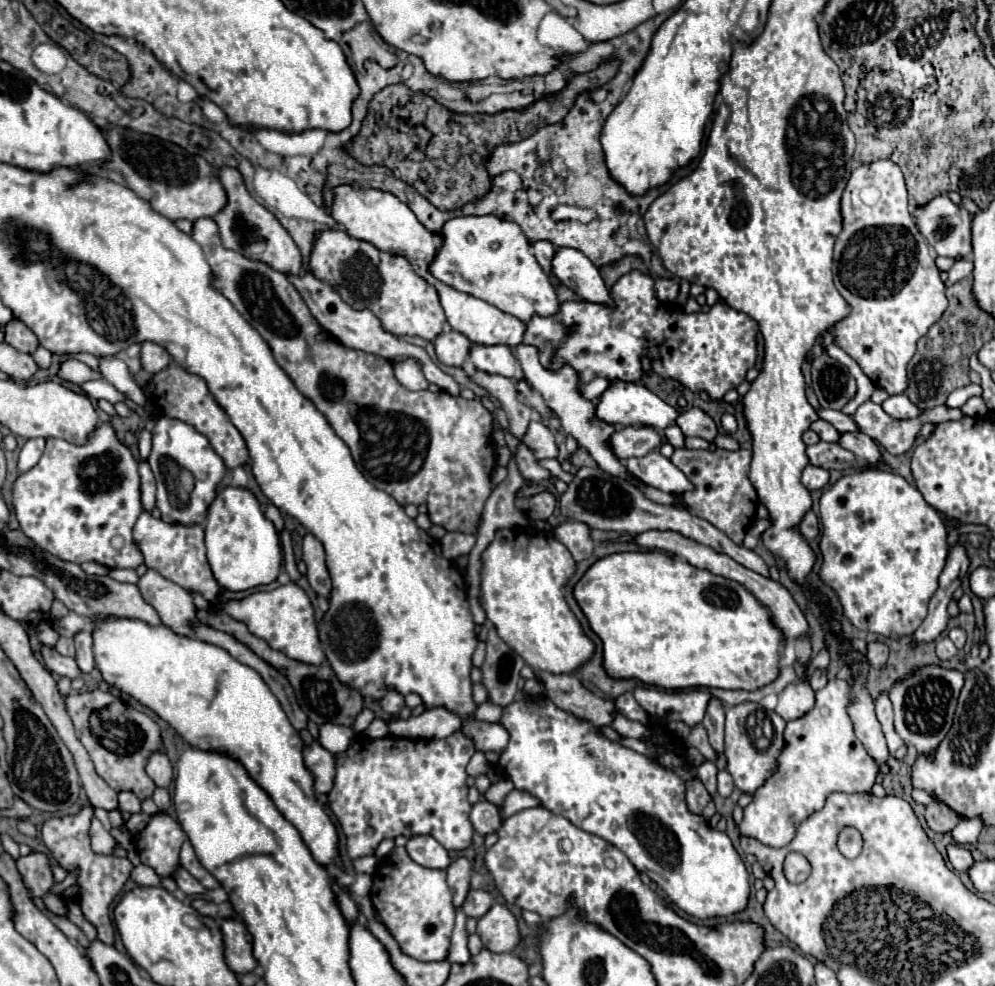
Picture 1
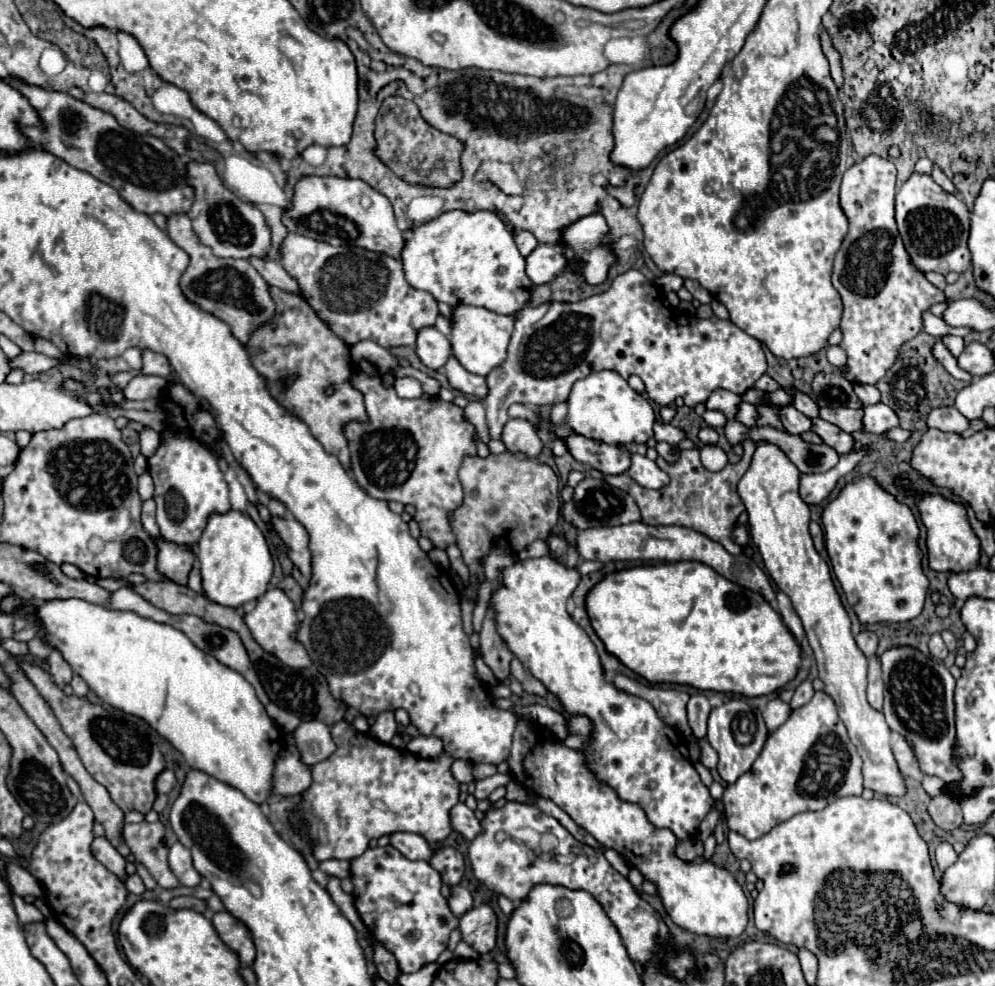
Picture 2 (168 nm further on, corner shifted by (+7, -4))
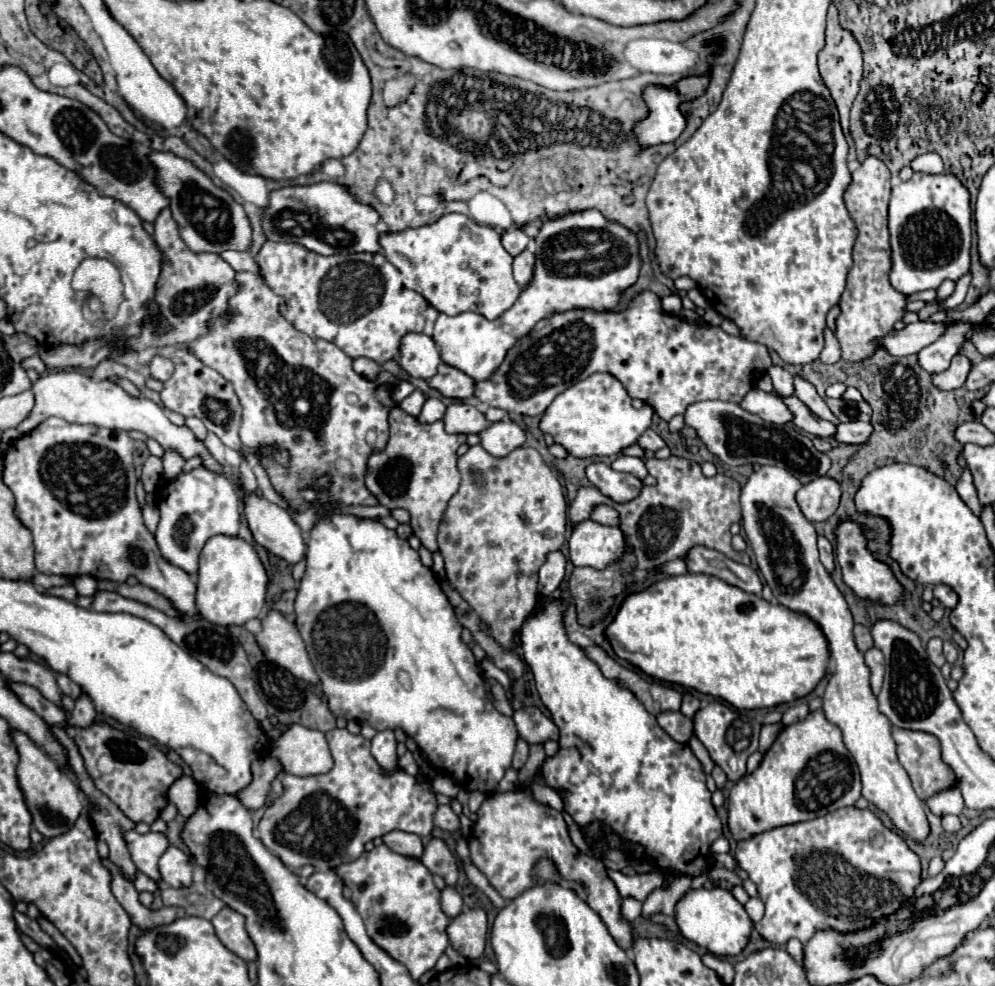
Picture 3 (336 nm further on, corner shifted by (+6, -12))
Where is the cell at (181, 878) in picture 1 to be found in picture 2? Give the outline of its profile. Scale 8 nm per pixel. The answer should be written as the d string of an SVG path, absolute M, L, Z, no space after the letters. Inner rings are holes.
M161 822L125 824L123 840L131 848L135 860L151 872L161 888L179 886L167 864L169 846L165 844L165 826Z

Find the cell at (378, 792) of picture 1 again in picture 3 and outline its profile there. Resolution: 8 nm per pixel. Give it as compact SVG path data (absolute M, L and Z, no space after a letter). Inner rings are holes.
M334 728L326 732L326 740L330 752L334 754L334 768L330 772L316 776L282 776L284 796L266 810L264 818L258 824L258 838L270 852L274 852L290 870L298 870L306 864L312 864L316 870L326 870L358 860L364 852L366 842L382 838L394 830L418 836L432 836L438 800L426 778L416 778L402 768L386 774L386 770L380 768L376 760L372 760L370 740L350 734L346 728Z

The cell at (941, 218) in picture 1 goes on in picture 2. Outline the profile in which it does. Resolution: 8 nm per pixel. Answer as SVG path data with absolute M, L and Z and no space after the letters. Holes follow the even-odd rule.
M913 172L899 186L895 194L895 220L905 250L919 272L939 272L945 276L949 272L961 274L967 270L971 262L967 248L969 210L955 194L945 192L929 174Z

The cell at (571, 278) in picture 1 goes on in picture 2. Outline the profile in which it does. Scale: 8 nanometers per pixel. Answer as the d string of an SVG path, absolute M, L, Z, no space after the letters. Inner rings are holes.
M537 246L525 258L525 272L535 286L551 282L551 278L559 276L567 266L567 258L559 246Z

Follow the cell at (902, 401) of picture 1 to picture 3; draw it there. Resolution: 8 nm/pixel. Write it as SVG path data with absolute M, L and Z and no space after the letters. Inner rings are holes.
M846 422L838 424L836 428L836 440L844 444L866 444L874 434L874 428L870 422Z

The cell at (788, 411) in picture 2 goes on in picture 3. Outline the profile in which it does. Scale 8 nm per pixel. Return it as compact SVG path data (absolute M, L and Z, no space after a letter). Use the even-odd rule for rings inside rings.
M752 388L746 398L740 402L740 406L762 420L768 420L772 424L788 424L792 422L792 412L790 408L780 400L776 394L762 392L760 388Z

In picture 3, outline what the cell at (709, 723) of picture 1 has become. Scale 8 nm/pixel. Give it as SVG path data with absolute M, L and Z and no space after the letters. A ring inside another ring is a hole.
M684 694L684 700L682 700L682 708L680 708L680 712L692 720L692 716L694 716L698 710L700 710L700 700L694 698L692 694Z

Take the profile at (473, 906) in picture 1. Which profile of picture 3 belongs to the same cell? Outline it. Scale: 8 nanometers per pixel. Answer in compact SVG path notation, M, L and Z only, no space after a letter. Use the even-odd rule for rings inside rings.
M446 886L446 888L442 890L442 910L444 910L444 914L446 914L448 918L456 918L456 916L462 912L462 906L464 906L462 896L460 896L454 888Z

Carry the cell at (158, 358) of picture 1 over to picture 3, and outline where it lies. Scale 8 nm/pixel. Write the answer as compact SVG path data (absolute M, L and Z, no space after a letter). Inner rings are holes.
M162 356L152 358L152 362L150 362L150 376L152 376L152 378L156 378L156 380L160 380L160 382L166 382L166 380L172 376L172 372L174 372L172 360L162 358Z

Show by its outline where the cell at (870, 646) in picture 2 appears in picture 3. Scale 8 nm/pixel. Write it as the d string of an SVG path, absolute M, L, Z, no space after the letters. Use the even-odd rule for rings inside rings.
M856 624L856 626L854 626L854 638L856 638L856 646L858 646L860 652L866 652L866 650L870 650L870 648L874 646L872 634L870 634L870 630L868 630L866 626Z

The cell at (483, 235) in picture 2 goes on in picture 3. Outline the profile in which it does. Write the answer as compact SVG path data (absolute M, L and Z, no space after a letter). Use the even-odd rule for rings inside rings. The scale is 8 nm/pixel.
M446 214L434 224L380 236L384 256L402 272L406 288L420 292L444 314L476 312L488 320L500 318L518 300L522 288L512 276L512 256L504 252L500 234L464 214Z

